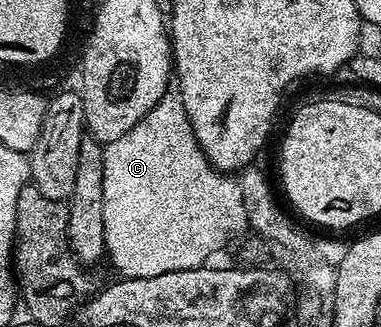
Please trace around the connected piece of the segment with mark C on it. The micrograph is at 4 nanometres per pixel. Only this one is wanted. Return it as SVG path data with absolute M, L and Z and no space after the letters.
M166 91L159 99L159 103L155 103L155 107L151 107L151 111L147 111L147 115L143 115L143 119L139 119L139 123L135 123L135 127L131 127L131 131L127 131L127 135L119 135L119 139L108 142L104 146L104 150L103 235L105 236L105 251L107 261L110 261L118 269L118 274L121 277L150 277L151 275L167 275L167 271L187 271L188 269L202 268L208 262L205 260L212 253L219 252L236 233L241 233L244 230L246 232L250 228L238 178L226 175L207 159L207 155L201 150L195 139L195 131L191 127L191 119L180 92Z

